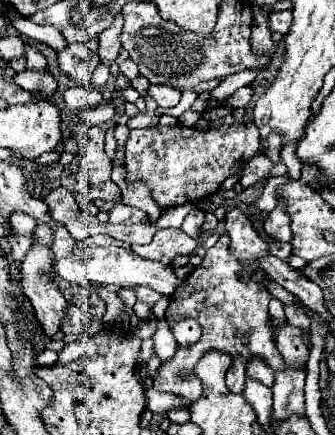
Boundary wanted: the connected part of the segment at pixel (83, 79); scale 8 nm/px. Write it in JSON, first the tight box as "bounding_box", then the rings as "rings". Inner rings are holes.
{"bounding_box":[58,43,100,85],"rings":[[[74,43],[68,45],[64,51],[58,53],[58,65],[60,69],[78,85],[90,85],[96,65],[100,63],[100,57],[90,51],[86,45]]]}

